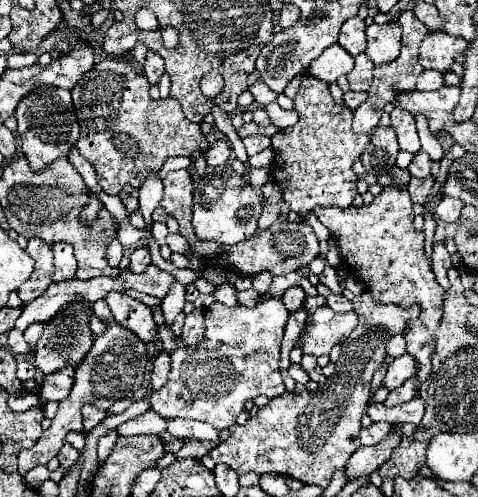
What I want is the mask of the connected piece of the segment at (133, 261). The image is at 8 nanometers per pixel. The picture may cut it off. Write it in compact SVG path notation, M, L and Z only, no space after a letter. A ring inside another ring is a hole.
M146 247L142 249L136 249L132 255L130 255L130 271L132 273L144 273L144 269L150 265L150 251Z

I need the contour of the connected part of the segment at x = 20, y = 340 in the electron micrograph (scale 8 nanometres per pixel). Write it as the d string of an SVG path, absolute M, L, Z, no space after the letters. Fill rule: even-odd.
M12 329L12 331L8 333L8 349L14 351L14 353L20 353L20 355L30 351L28 343L24 341L24 335L22 335L18 329Z

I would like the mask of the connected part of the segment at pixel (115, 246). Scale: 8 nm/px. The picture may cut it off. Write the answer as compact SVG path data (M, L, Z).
M115 237L108 245L107 260L110 267L118 267L123 256L123 247Z

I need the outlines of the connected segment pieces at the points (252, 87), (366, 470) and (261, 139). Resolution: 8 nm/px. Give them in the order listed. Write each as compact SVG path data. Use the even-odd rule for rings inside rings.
M250 73L248 75L248 91L254 95L254 101L260 105L260 107L266 107L268 103L274 103L276 101L276 93L262 81L260 73Z
M394 427L392 433L380 441L378 445L372 445L372 447L360 447L352 453L352 457L348 459L348 465L346 465L346 481L356 481L360 477L368 477L372 471L376 471L392 453L392 449L400 443L400 437L402 433Z
M250 135L250 137L244 137L242 141L244 141L244 147L246 147L248 155L256 155L262 149L270 147L270 139L264 137L264 135Z

